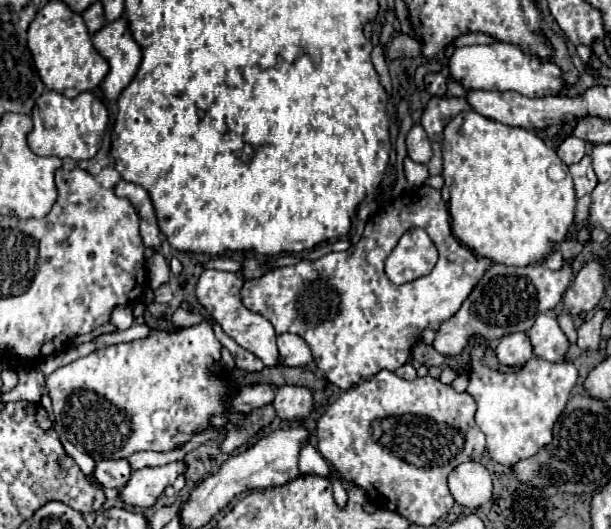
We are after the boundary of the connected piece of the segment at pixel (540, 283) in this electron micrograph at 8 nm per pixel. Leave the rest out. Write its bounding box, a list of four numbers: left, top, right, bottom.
[432,256,576,356]

